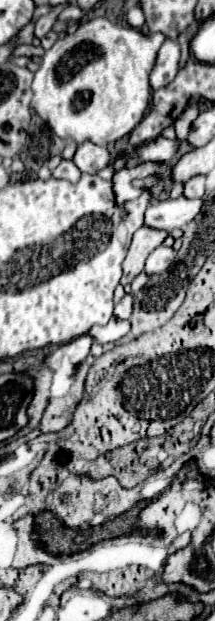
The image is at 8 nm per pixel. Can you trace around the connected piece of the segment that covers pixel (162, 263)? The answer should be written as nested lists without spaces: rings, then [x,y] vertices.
[[[158,246],[146,260],[146,268],[144,272],[148,276],[152,274],[162,274],[164,270],[170,268],[170,264],[174,262],[174,250],[172,248],[166,248],[166,246]]]

